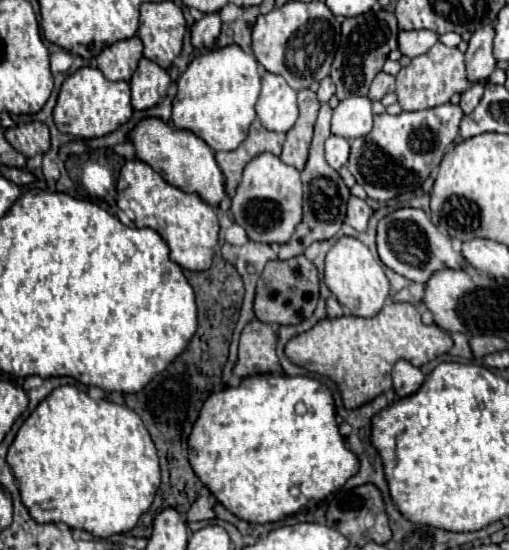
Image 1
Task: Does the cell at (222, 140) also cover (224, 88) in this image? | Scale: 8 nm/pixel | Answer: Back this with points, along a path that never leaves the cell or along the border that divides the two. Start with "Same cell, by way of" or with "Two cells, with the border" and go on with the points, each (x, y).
Same cell, by way of (225, 136)

